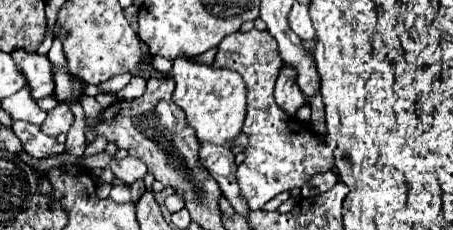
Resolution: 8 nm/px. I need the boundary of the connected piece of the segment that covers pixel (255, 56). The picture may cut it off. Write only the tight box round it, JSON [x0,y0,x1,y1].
[213,30,335,210]

